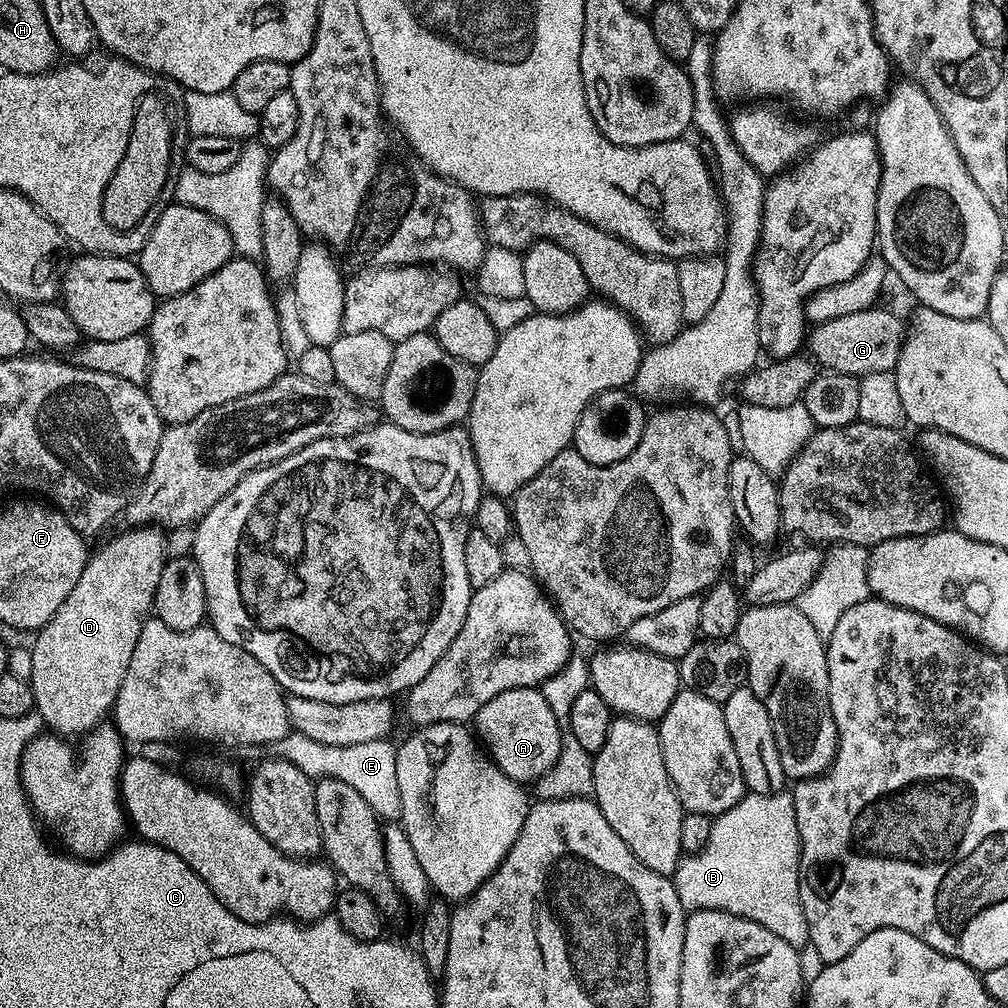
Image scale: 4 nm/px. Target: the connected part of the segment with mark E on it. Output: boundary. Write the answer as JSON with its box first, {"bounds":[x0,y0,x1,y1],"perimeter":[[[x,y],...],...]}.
{"bounds":[266,730,401,822],"perimeter":[[[293,730],[286,738],[280,738],[278,742],[267,745],[266,750],[275,759],[290,762],[314,780],[338,778],[361,794],[381,821],[396,822],[400,818],[401,790],[398,787],[397,747],[389,742],[390,740],[385,738],[374,742],[362,742],[355,746],[326,746]]]}

